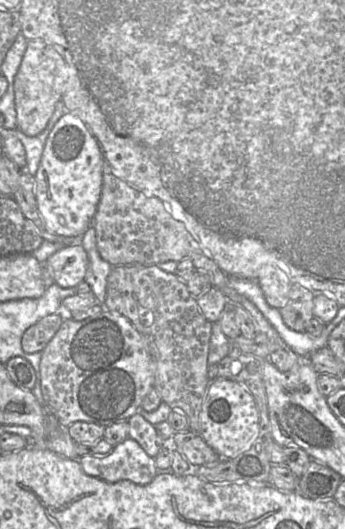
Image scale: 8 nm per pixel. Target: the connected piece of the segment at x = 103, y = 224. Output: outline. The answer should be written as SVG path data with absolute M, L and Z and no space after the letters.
M104 165L103 167L101 197L96 214L91 222L91 227L95 230L96 246L100 256L113 267L127 265L157 266L159 263L168 261L179 262L186 258L191 259L195 269L206 270L209 273L212 279L213 287L223 293L228 300L228 305L240 306L244 308L249 313L255 324L255 332L265 334L270 339L272 343L272 353L269 355L268 360L274 364L276 368L282 372L288 372L297 367L300 360L307 360L299 357L283 341L274 327L250 300L237 293L228 285L229 275L222 271L216 262L205 254L197 241L188 232L185 225L182 222L175 220L170 215L168 208L159 199L147 197L128 183L122 181L111 172L110 167L107 165Z

